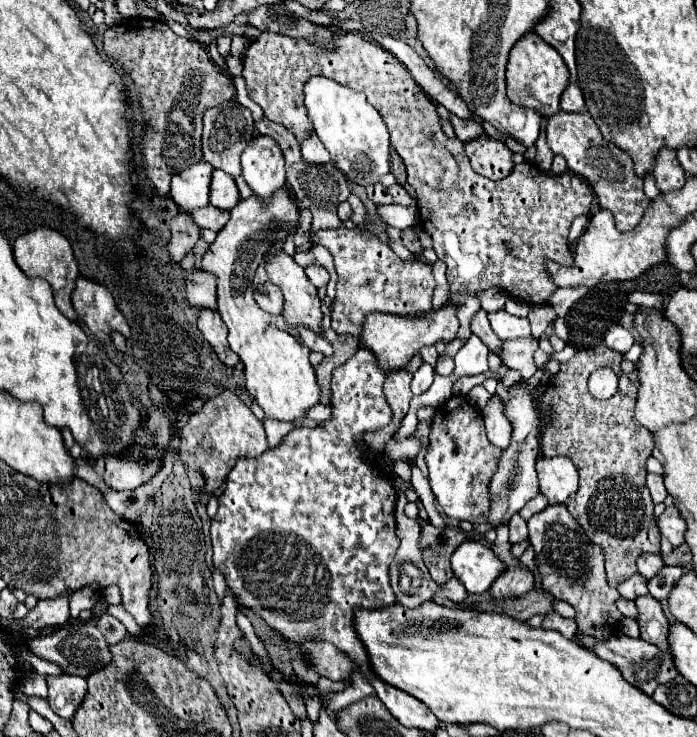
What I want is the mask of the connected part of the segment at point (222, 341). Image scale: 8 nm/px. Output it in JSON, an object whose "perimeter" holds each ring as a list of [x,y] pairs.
{"perimeter":[[[203,308],[199,312],[199,320],[197,320],[197,326],[201,330],[201,334],[205,336],[205,340],[213,346],[213,350],[217,352],[219,360],[227,366],[239,366],[239,356],[229,348],[229,342],[227,342],[227,328],[225,328],[225,322],[221,320],[221,316],[215,312],[215,310],[209,310],[209,308]]]}

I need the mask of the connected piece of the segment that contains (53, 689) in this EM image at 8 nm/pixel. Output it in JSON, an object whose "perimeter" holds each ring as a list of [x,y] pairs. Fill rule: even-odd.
{"perimeter":[[[59,674],[59,676],[47,676],[47,686],[49,686],[49,704],[51,708],[71,720],[75,710],[79,708],[85,692],[87,692],[87,682],[81,676],[73,674]]]}

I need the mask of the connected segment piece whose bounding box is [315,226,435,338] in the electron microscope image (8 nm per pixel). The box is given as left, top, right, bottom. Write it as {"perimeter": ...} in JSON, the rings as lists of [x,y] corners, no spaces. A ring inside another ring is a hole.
{"perimeter":[[[345,226],[333,228],[333,230],[321,230],[315,234],[315,242],[325,246],[335,260],[335,270],[339,276],[337,282],[337,294],[333,300],[333,330],[337,334],[351,334],[355,338],[361,336],[363,324],[367,314],[371,312],[389,312],[389,314],[423,314],[431,310],[431,298],[435,280],[431,274],[431,266],[415,260],[415,262],[403,262],[387,244],[383,244],[379,238],[363,238],[357,228],[349,230]]]}

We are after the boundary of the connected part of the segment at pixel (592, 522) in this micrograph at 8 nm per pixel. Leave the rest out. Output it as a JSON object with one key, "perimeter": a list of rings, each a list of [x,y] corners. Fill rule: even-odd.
{"perimeter":[[[595,346],[589,350],[579,350],[573,360],[561,364],[559,374],[549,382],[541,398],[537,400],[537,410],[543,414],[543,428],[541,428],[541,456],[567,456],[573,460],[575,468],[579,470],[579,490],[575,496],[571,496],[571,502],[567,504],[567,510],[575,516],[575,520],[583,526],[589,540],[593,540],[597,546],[601,546],[605,554],[605,570],[607,580],[613,588],[617,588],[621,582],[637,574],[635,558],[645,552],[659,552],[661,534],[657,528],[657,520],[653,516],[653,500],[649,496],[649,490],[645,486],[645,460],[651,456],[653,440],[651,432],[645,430],[635,418],[635,402],[637,402],[637,382],[631,382],[621,372],[621,354],[613,352],[607,346]],[[601,366],[609,366],[619,376],[619,390],[609,400],[597,400],[587,390],[587,372],[593,372]]]}

